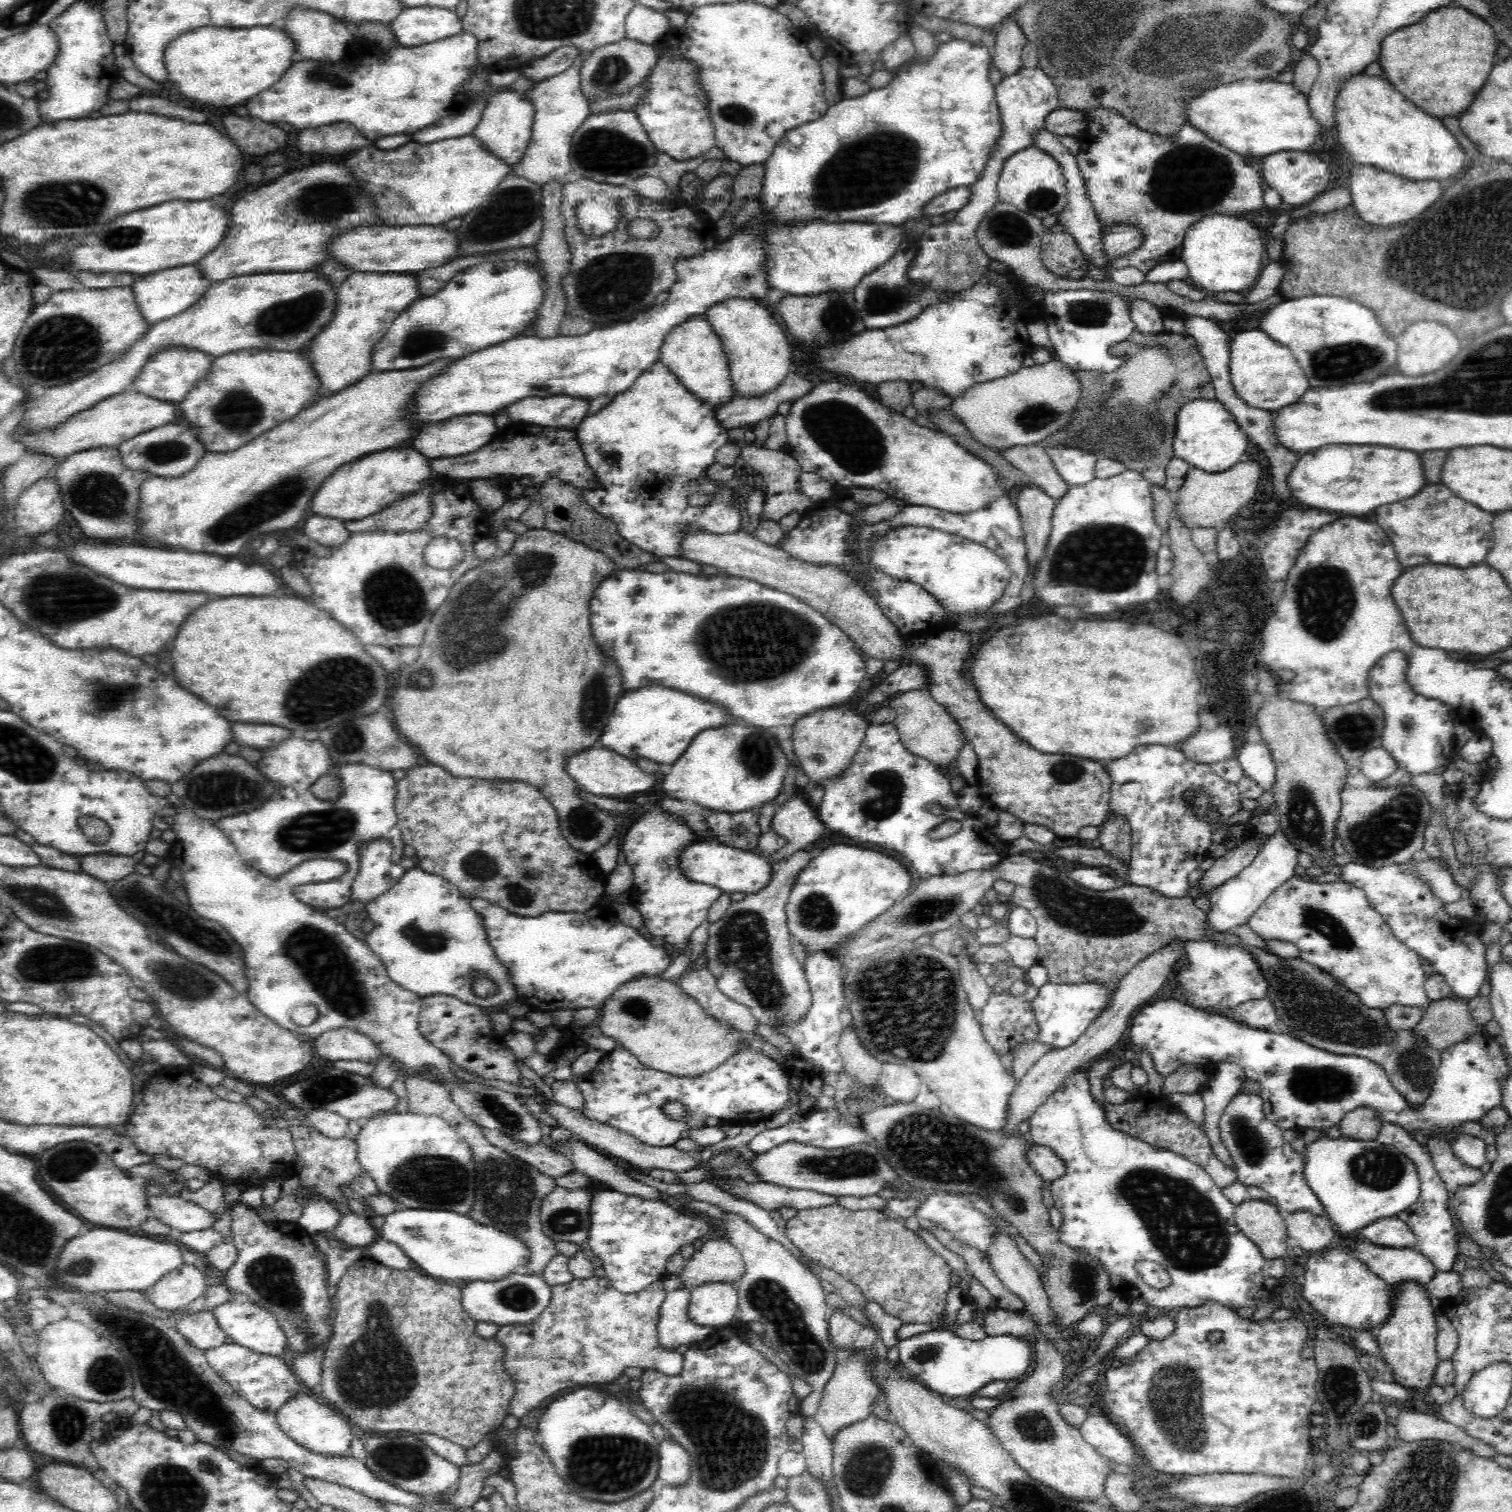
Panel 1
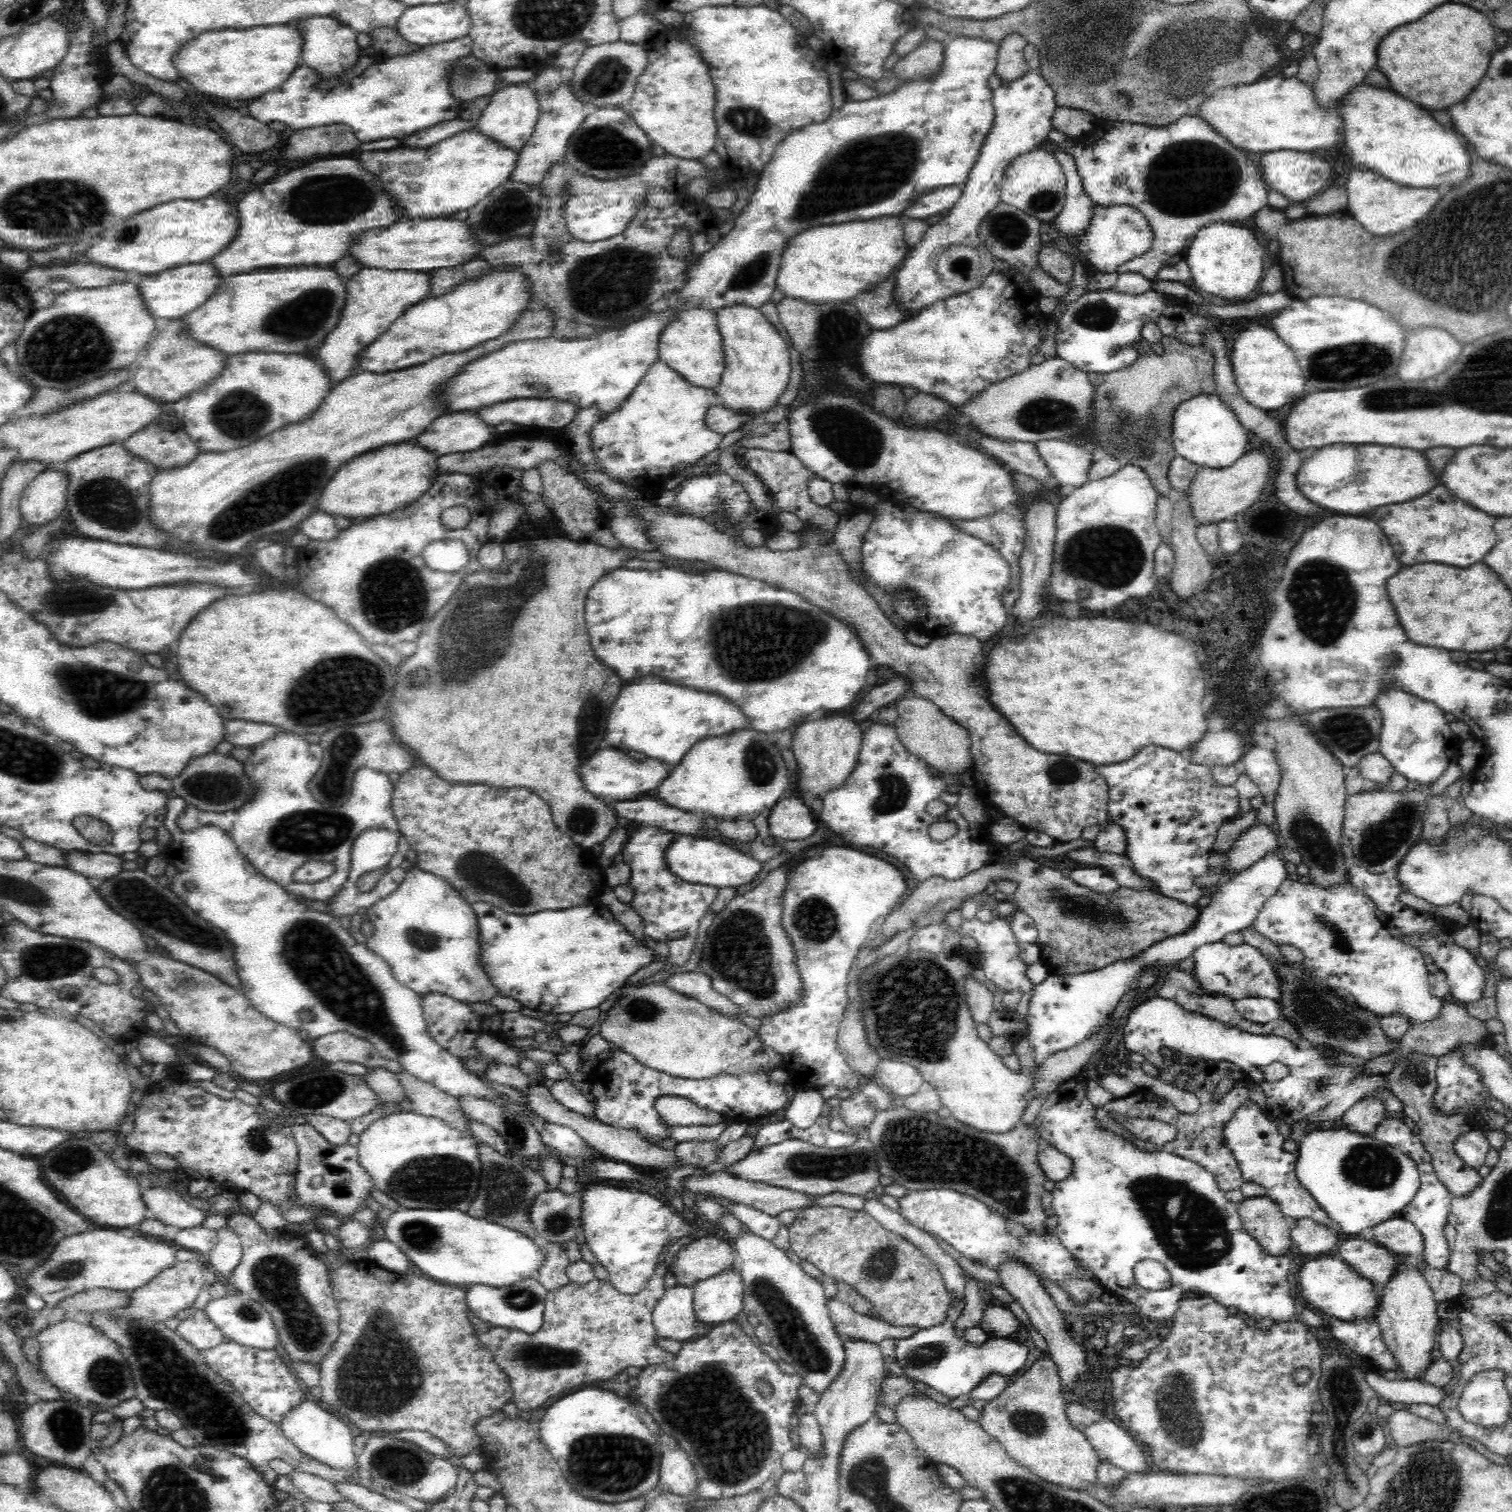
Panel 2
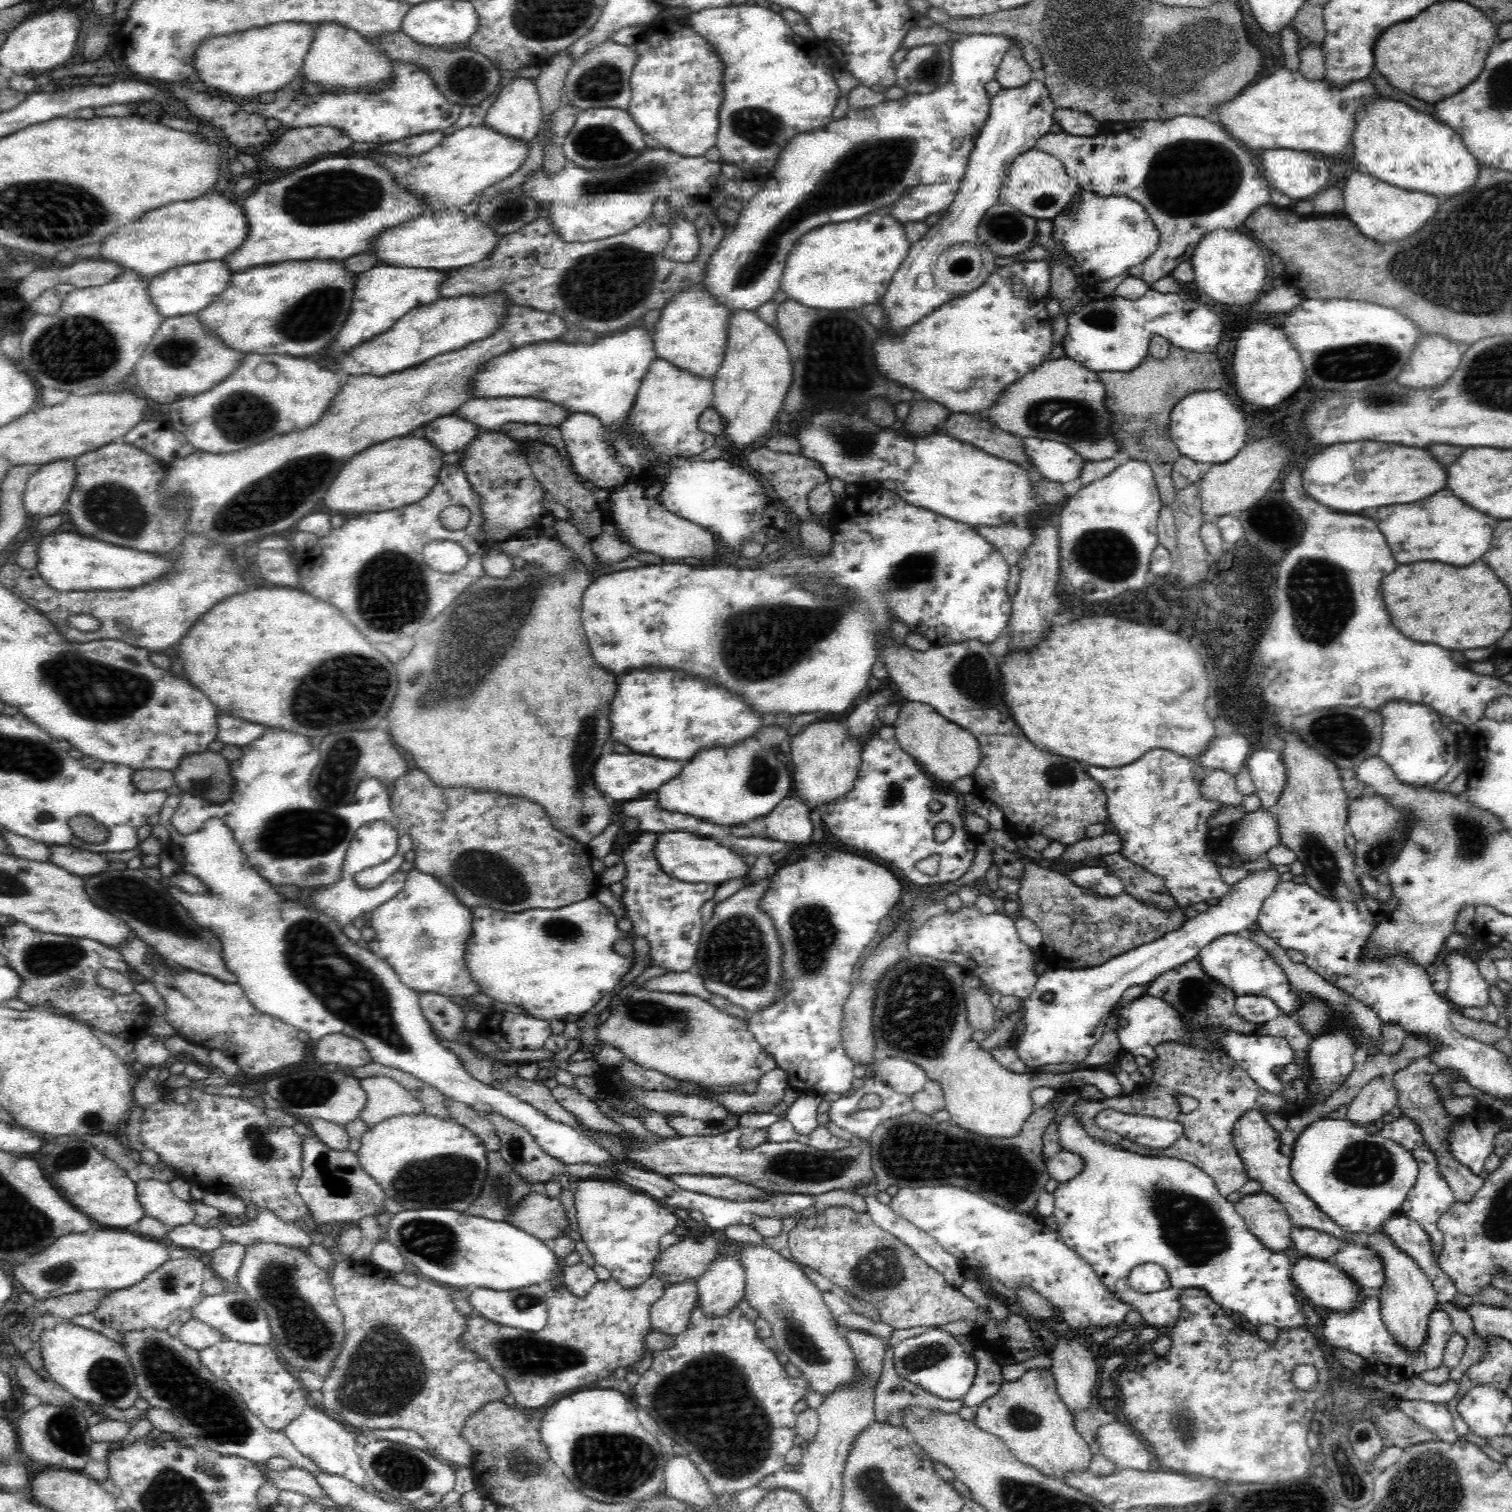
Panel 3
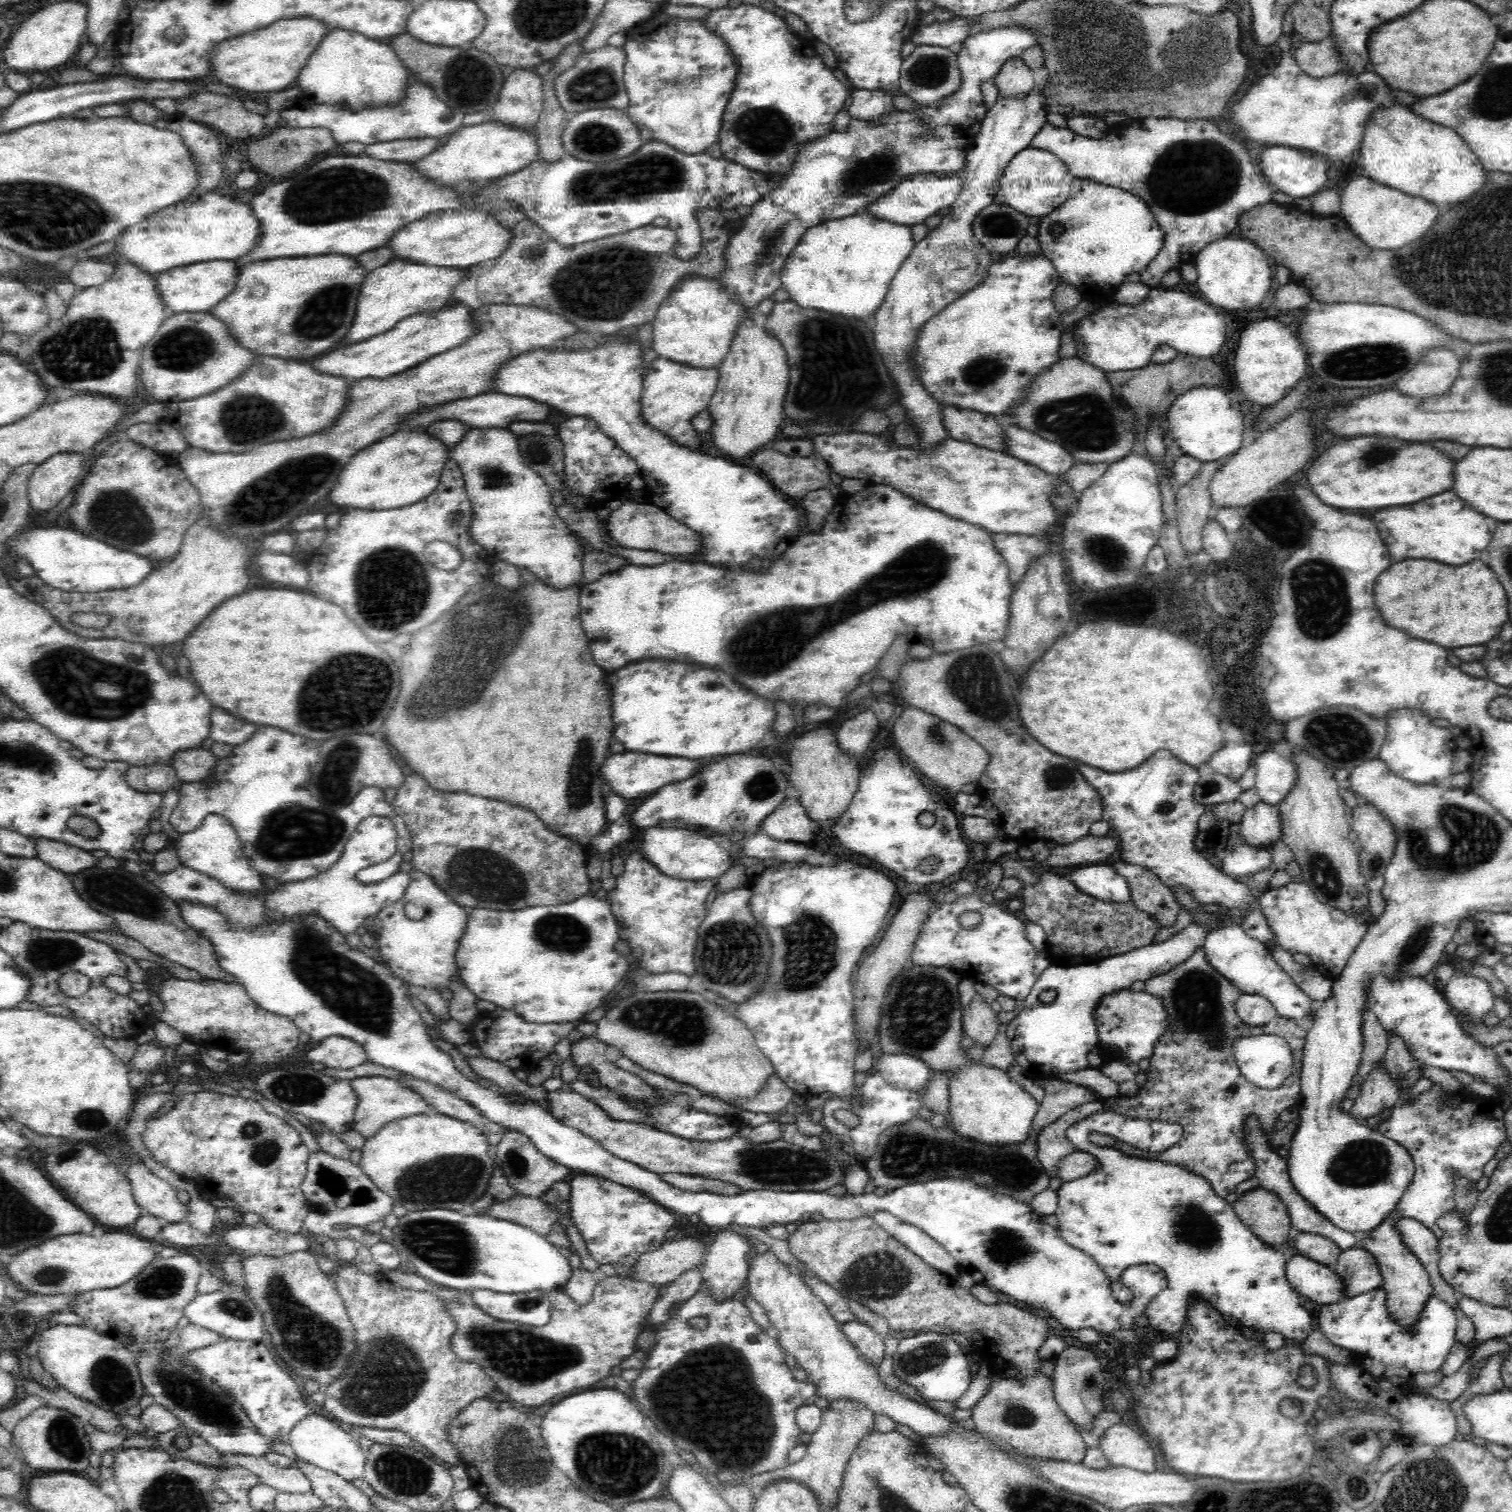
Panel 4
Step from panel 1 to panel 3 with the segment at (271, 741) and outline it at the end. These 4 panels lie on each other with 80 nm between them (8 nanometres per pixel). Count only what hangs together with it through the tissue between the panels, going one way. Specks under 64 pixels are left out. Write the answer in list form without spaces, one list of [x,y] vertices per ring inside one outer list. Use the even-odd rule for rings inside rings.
[[[216,714],[216,737],[222,745],[242,748],[256,741],[263,733],[264,726],[260,724]]]

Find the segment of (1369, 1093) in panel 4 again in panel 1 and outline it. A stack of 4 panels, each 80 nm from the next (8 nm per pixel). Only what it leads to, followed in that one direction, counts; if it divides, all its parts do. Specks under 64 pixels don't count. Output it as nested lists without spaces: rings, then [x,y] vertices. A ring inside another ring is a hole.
[[[1369,1106],[1350,1110],[1339,1122],[1341,1134],[1356,1140],[1374,1140],[1378,1136],[1381,1121]]]

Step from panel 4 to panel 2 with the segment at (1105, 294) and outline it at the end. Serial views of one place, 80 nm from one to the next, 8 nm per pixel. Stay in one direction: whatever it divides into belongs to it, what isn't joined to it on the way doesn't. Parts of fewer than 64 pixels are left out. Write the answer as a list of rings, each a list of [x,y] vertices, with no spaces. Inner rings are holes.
[[[1092,202],[1090,222],[1078,236],[1067,236],[1076,252],[1080,253],[1083,265],[1090,273],[1110,272],[1114,274],[1125,262],[1140,258],[1152,246],[1153,232],[1146,217],[1127,204],[1101,208]]]

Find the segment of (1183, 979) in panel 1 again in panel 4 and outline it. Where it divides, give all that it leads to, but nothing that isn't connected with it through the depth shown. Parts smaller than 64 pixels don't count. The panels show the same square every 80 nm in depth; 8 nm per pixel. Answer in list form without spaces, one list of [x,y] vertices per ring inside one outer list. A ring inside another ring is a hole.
[[[1231,922],[1212,928],[1204,942],[1204,951],[1208,963],[1241,993],[1255,994],[1266,998],[1275,1009],[1277,1016],[1291,1020],[1301,1020],[1312,1012],[1312,999],[1300,990],[1294,980],[1276,963],[1274,957],[1262,943],[1252,939],[1242,925]]]

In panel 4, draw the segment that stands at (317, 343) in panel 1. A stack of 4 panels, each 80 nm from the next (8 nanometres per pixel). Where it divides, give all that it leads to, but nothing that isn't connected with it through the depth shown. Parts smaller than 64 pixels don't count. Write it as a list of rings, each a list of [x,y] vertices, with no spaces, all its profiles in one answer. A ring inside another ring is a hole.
[[[392,260],[365,275],[361,293],[357,298],[357,313],[345,335],[344,344],[362,342],[388,332],[400,319],[409,315],[424,314],[446,307],[453,296],[453,288],[468,268],[418,265],[411,261]]]

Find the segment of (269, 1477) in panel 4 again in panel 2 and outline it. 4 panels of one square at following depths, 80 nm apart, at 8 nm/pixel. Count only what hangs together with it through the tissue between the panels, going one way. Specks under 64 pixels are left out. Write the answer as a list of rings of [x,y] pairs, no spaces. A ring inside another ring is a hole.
[[[293,1469],[292,1474],[286,1478],[292,1481],[292,1485],[300,1493],[306,1494],[308,1498],[312,1498],[316,1502],[336,1503],[343,1500],[343,1497],[333,1488],[333,1484],[318,1475]]]

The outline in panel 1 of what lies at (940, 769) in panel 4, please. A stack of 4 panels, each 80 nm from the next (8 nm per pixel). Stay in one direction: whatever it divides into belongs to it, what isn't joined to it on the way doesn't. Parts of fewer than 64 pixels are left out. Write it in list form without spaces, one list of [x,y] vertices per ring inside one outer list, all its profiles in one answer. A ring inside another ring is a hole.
[[[916,688],[898,693],[887,705],[897,712],[893,722],[908,752],[944,768],[958,762],[966,737],[952,715],[934,701],[928,690]]]

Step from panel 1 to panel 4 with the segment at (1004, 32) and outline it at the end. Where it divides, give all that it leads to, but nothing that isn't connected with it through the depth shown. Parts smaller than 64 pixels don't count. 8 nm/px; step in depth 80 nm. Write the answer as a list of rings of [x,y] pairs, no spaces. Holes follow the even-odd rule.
[[[1021,57],[1006,61],[993,81],[1000,99],[1024,96],[1034,88],[1032,69],[1024,64]]]

